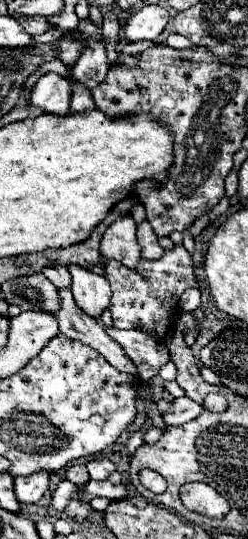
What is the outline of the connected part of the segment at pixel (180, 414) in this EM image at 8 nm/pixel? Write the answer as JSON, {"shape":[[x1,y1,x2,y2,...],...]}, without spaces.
{"shape":[[182,396,182,398,176,398,176,400,170,404,170,408,162,414,162,418,164,418,166,426,186,424,188,420,194,420,202,410,204,410,204,408,202,408,198,402,190,400,188,396]]}

